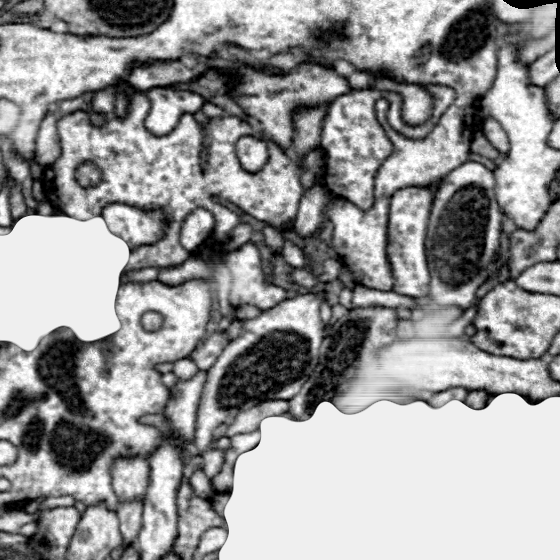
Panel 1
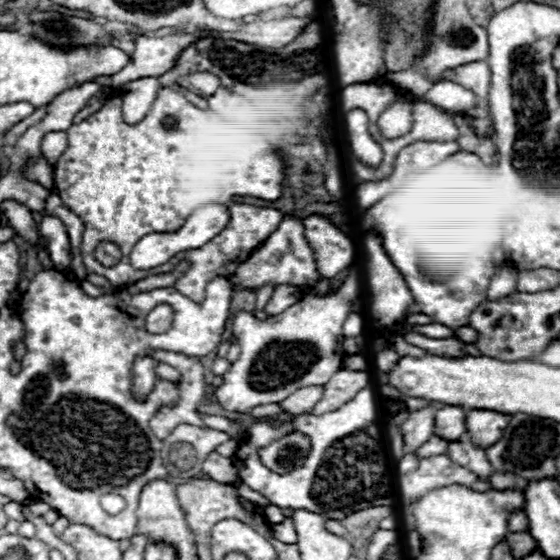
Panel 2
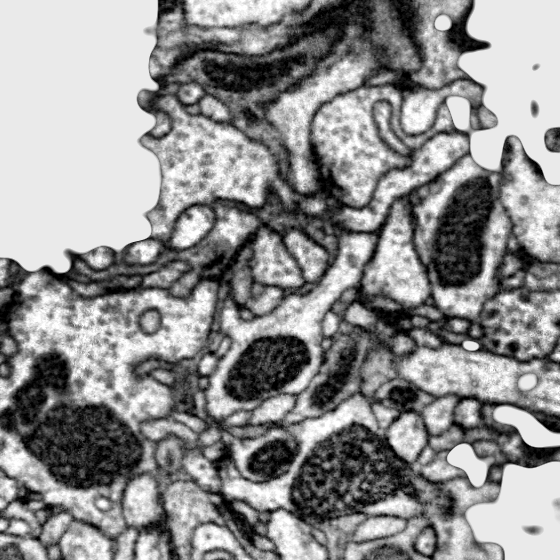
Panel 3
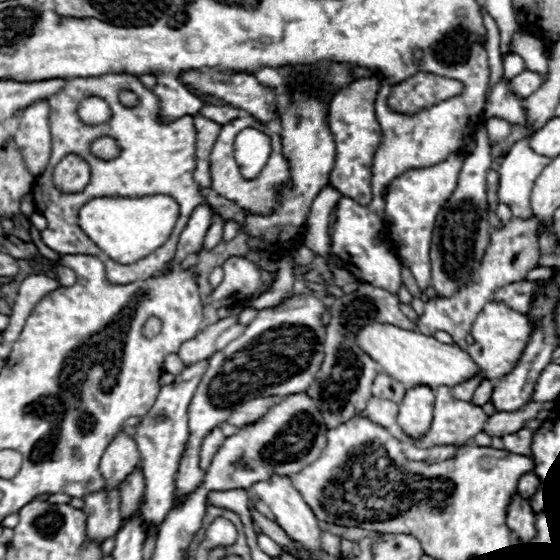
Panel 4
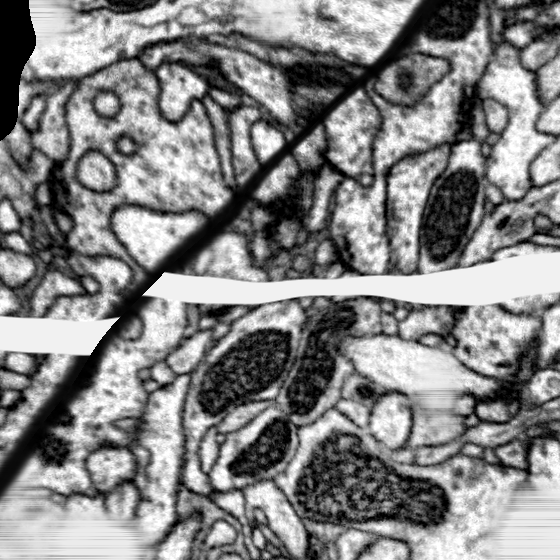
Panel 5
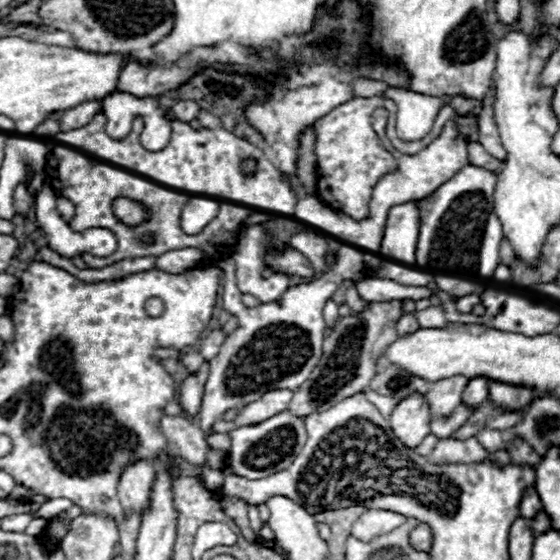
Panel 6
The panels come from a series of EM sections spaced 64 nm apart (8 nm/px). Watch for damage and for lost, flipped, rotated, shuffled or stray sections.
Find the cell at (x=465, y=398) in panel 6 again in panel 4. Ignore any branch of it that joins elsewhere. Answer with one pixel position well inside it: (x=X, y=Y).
(x=483, y=394)

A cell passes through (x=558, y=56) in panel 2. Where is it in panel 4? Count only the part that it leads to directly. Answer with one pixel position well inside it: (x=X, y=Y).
(x=526, y=82)

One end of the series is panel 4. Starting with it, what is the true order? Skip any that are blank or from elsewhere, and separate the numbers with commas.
4, 5, 1, 6, 3, 2

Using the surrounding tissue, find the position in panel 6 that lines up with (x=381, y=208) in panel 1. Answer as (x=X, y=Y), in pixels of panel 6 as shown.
(x=378, y=219)

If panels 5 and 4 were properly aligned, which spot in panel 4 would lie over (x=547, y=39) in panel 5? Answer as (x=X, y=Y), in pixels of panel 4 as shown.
(x=543, y=62)

